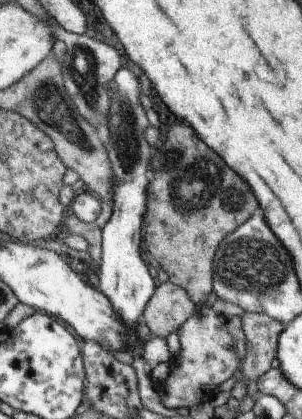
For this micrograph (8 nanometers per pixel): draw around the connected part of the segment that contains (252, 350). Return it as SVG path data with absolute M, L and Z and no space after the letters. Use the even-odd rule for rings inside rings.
M248 313L241 316L245 333L247 354L242 364L243 378L235 385L231 396L242 399L248 394L250 381L257 382L263 374L272 369L271 365L277 356L278 339L285 326L281 322L263 313Z

